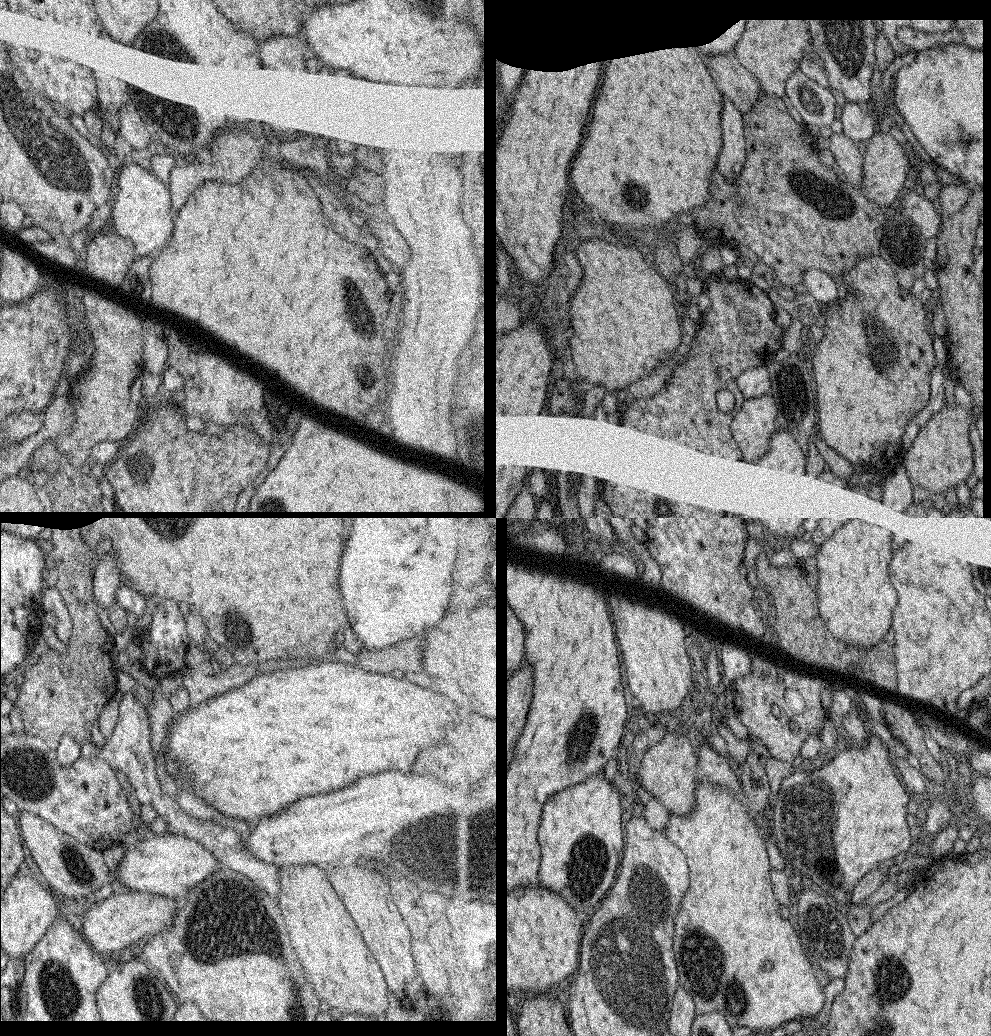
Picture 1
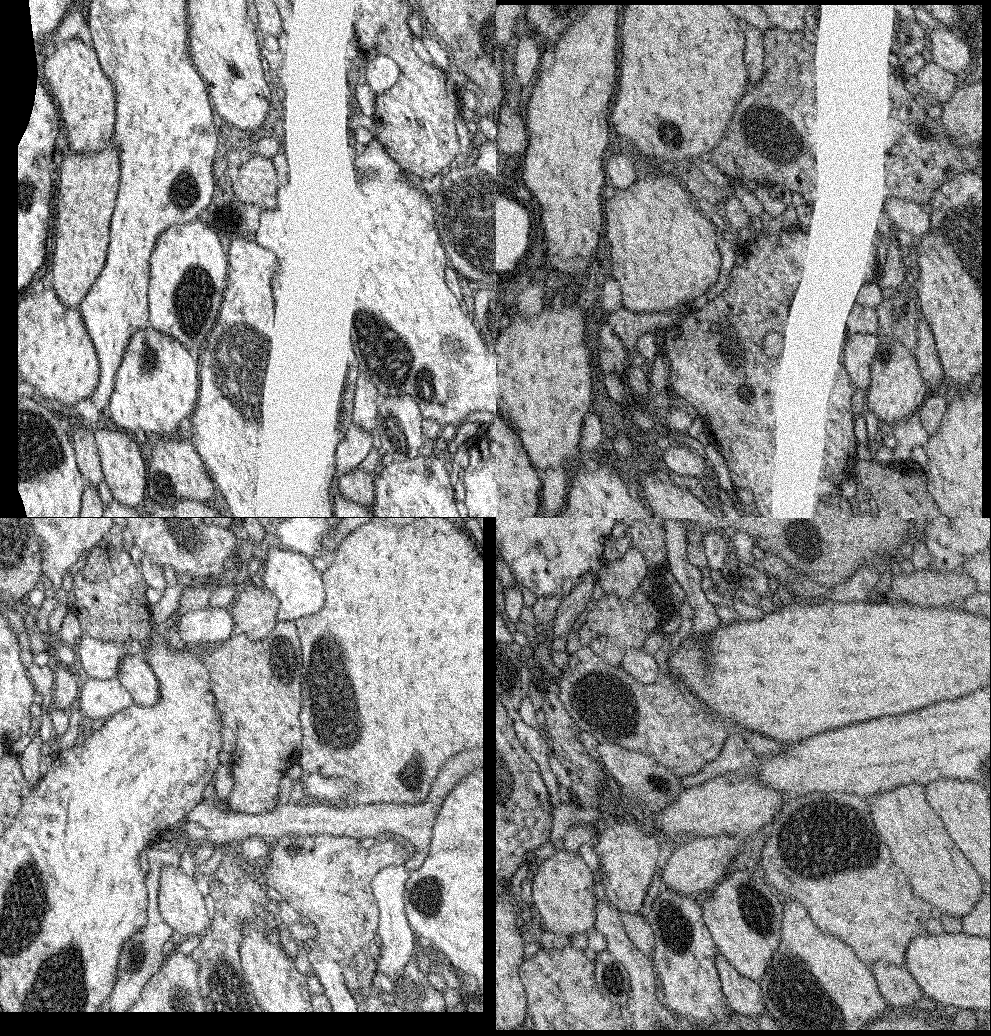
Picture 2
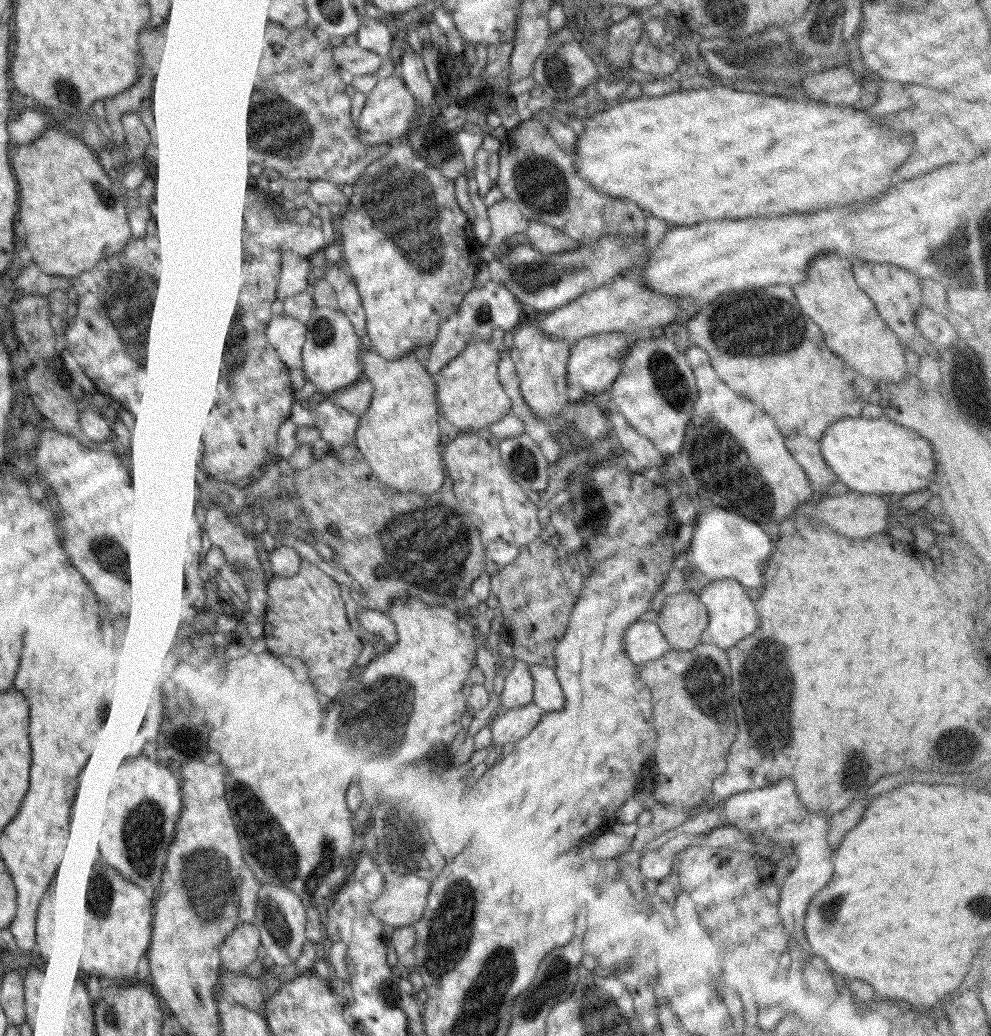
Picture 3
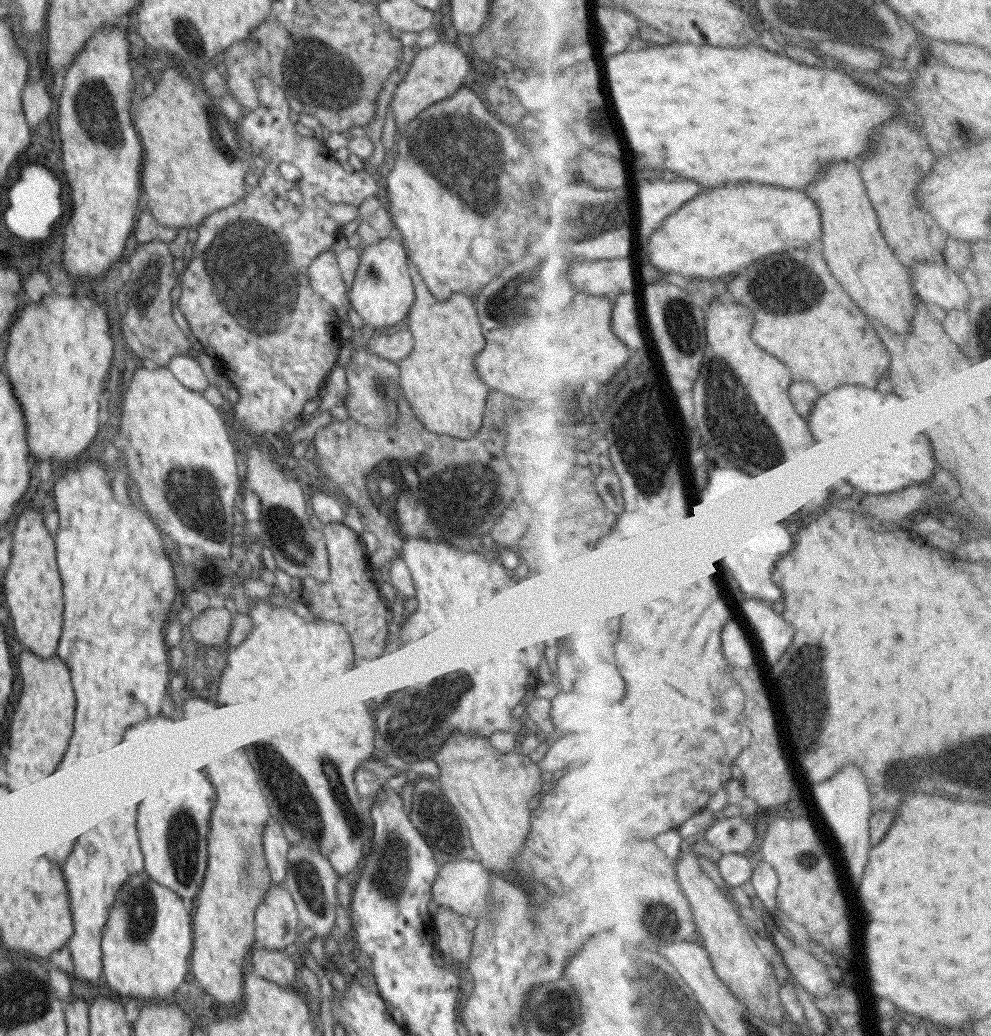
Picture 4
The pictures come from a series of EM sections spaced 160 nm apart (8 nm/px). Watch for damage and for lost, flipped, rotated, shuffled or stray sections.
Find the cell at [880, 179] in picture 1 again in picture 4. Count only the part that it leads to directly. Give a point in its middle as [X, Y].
[437, 73]

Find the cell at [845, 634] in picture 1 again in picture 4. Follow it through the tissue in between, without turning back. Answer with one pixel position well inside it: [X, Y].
[439, 377]

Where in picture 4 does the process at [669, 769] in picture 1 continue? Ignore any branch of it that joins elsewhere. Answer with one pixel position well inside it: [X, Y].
[213, 627]

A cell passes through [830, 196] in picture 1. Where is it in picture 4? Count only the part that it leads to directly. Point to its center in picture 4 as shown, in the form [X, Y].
[329, 51]

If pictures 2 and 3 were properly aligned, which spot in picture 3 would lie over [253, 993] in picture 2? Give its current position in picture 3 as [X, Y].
[668, 1017]

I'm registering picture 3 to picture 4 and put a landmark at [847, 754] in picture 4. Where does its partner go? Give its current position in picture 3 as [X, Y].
[825, 742]

